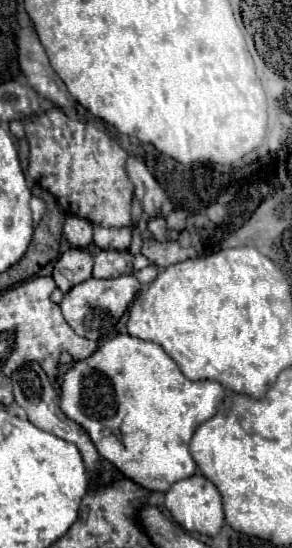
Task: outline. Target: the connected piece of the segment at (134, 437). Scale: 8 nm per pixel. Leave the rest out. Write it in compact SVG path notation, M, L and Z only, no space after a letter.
M118 334L66 372L60 408L88 432L98 454L128 480L166 494L174 482L196 472L196 462L188 452L190 438L200 422L216 414L222 400L224 388L218 382L186 380L158 344Z

